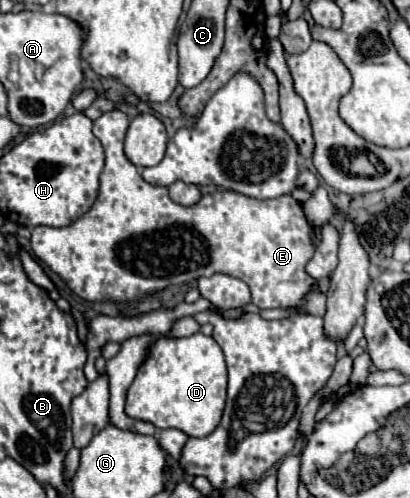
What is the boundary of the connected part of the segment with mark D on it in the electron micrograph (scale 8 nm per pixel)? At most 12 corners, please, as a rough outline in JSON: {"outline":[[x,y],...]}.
{"outline":[[203,333],[159,337],[125,413],[207,437],[227,397],[223,351]]}

